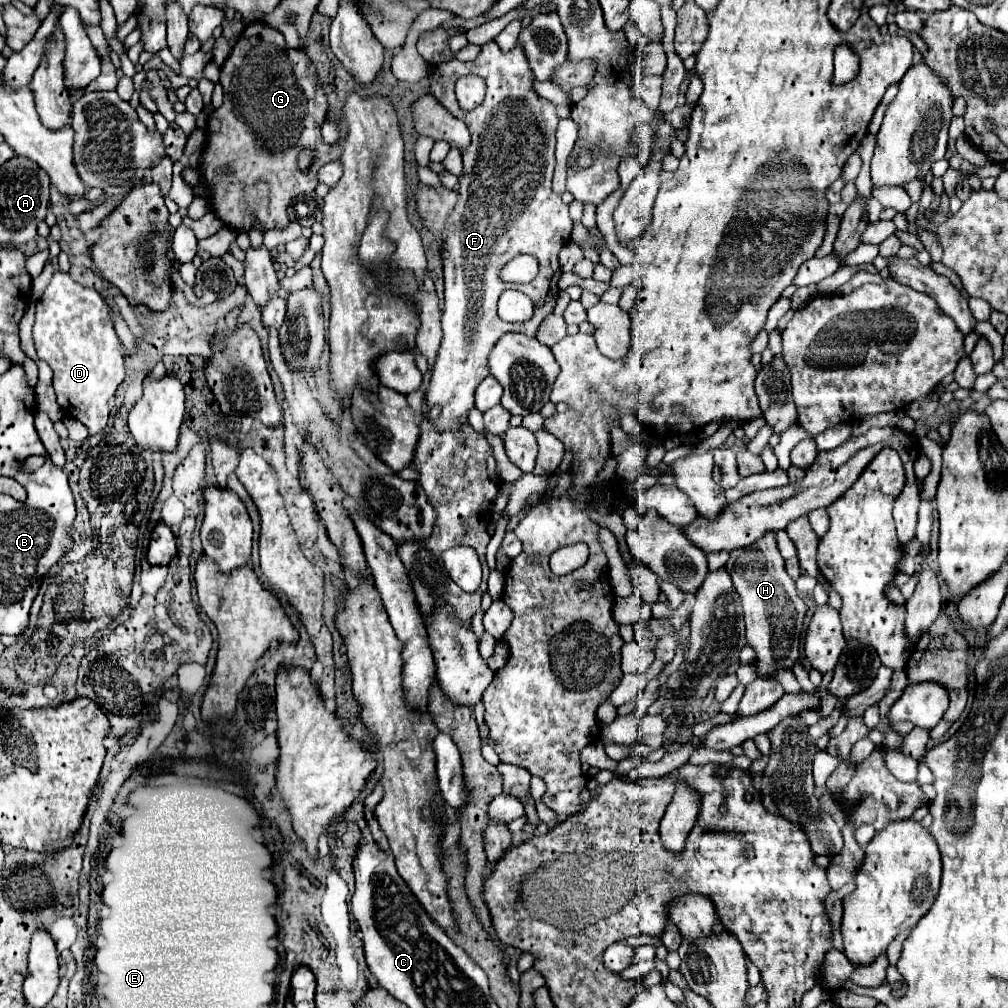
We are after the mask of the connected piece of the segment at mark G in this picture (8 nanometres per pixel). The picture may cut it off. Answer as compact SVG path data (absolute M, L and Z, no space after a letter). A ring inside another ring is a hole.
M262 21L250 23L240 33L236 45L232 47L230 57L222 65L220 85L224 87L224 105L210 115L208 121L208 143L202 153L202 181L210 187L210 203L214 213L236 231L252 229L254 223L264 231L282 229L290 223L286 209L290 199L294 199L302 189L316 189L318 175L316 169L340 157L340 149L336 145L328 145L322 141L322 123L328 111L328 99L324 95L322 83L318 81L318 73L314 63L306 57L304 51L286 47L284 35ZM302 147L312 147L318 153L318 159L312 165L310 175L302 175L296 167L298 153ZM220 167L232 167L232 179L216 179L216 171ZM238 193L244 193L244 205L238 207Z

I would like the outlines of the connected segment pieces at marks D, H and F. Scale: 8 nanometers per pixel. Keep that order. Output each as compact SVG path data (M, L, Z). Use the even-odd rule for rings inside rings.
M56 271L36 305L34 343L38 359L46 361L54 371L58 405L82 421L90 435L100 433L106 427L114 393L124 381L122 345L102 295L76 283L68 273Z
M776 531L762 535L748 547L732 551L726 569L742 599L746 641L756 649L758 675L774 679L772 671L782 667L792 669L794 661L800 657L800 635L806 617L806 603L800 599L794 579L786 573L786 561L778 551Z
M488 43L488 45L484 47L484 53L486 53L488 59L482 59L482 51L480 51L480 55L478 55L474 61L470 61L470 63L462 63L462 61L458 61L458 59L452 59L452 61L448 61L448 63L436 65L434 77L432 77L432 85L430 85L432 95L434 95L436 99L440 99L440 103L442 103L454 117L460 117L460 119L466 121L468 131L470 131L470 137L472 137L470 145L464 147L464 153L462 153L462 157L464 157L464 173L458 177L458 187L456 187L456 189L446 189L444 185L438 185L438 187L428 187L428 185L424 185L424 183L418 183L418 185L416 185L418 215L420 215L420 219L422 219L422 225L424 225L426 229L430 229L430 231L436 235L436 239L440 241L440 253L442 253L442 265L444 265L444 283L446 283L446 291L444 291L444 315L442 315L444 339L442 339L442 345L440 345L438 361L436 361L436 365L434 365L434 369L432 369L432 381L430 381L430 389L428 389L426 399L428 399L428 405L430 405L430 407L434 407L434 405L440 405L440 407L442 407L440 417L434 419L436 429L438 429L438 431L452 429L452 433L454 433L456 437L460 437L460 425L468 419L468 411L474 407L474 391L476 391L478 383L482 383L482 379L484 379L486 375L490 375L490 371L488 371L488 355L490 355L492 347L496 345L496 341L498 341L504 333L510 333L510 331L524 333L524 335L536 335L538 325L552 313L552 309L554 309L554 305L556 305L558 291L560 291L560 289L558 289L558 279L560 279L560 275L562 275L560 263L558 263L558 253L560 253L560 249L570 241L570 233L572 233L572 219L570 219L570 215L568 215L568 205L564 205L562 199L560 199L558 195L554 195L554 191L552 191L552 175L554 175L554 165L556 165L556 159L554 159L556 137L554 137L554 135L548 135L548 131L544 131L544 107L540 107L540 97L538 97L536 91L534 91L534 83L532 83L534 75L532 75L532 69L530 69L530 65L528 65L528 59L526 59L526 55L524 55L524 49L520 49L520 45L518 45L516 49L504 53L504 51L500 51L500 47L498 47L496 43ZM466 75L478 75L478 77L482 77L482 79L486 81L486 97L484 97L482 105L478 105L478 107L476 107L474 111L470 111L470 113L468 113L468 111L464 113L464 111L458 107L458 101L456 101L456 95L454 95L454 85L456 85L456 81L458 81L460 77L466 77ZM522 253L534 255L534 257L538 259L538 263L540 263L540 273L538 273L538 277L536 277L532 283L526 283L526 289L518 289L518 291L522 291L524 295L528 295L528 297L532 299L532 303L534 303L534 315L532 315L532 319L526 321L526 323L506 323L506 321L498 319L498 313L496 313L496 311L498 311L498 299L500 299L500 295L502 295L506 289L512 289L512 287L510 287L508 283L502 283L502 281L500 281L500 277L498 277L500 273L498 273L498 271L502 269L502 265L506 265L508 261L512 261L512 257L522 255Z

